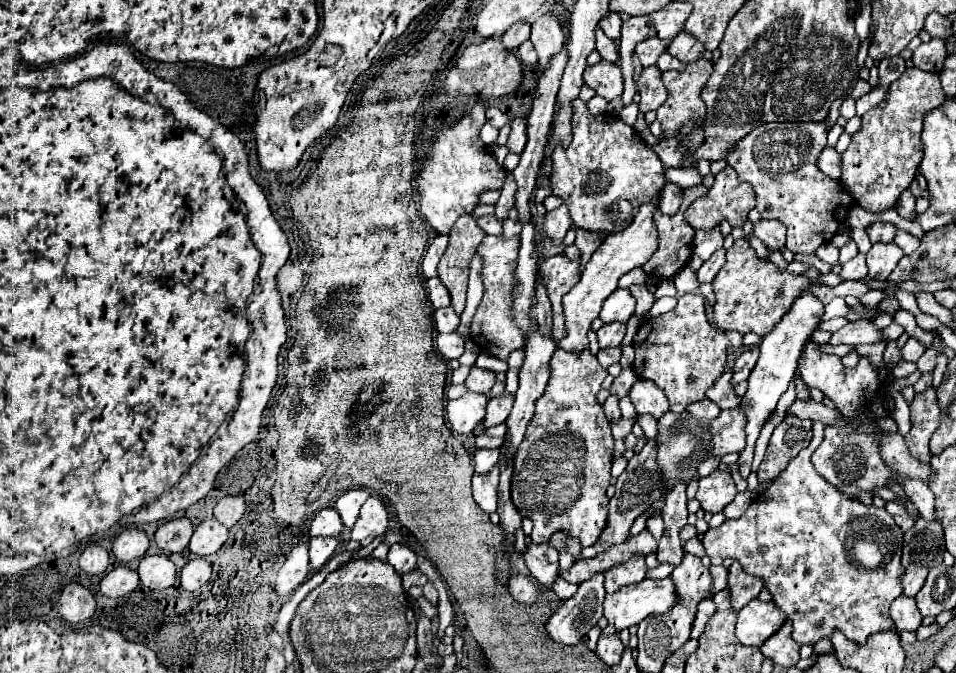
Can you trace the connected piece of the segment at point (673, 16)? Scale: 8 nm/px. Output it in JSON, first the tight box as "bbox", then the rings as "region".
{"bbox":[620,1,690,105],"region":[[[672,1],[668,7],[644,15],[644,17],[630,17],[622,25],[622,37],[620,37],[620,69],[622,69],[622,79],[624,79],[624,95],[622,101],[624,105],[632,103],[632,97],[636,95],[636,81],[632,77],[632,57],[634,57],[634,47],[648,37],[658,37],[664,41],[674,39],[678,33],[682,33],[682,27],[686,19],[690,17],[690,3],[682,1]]]}

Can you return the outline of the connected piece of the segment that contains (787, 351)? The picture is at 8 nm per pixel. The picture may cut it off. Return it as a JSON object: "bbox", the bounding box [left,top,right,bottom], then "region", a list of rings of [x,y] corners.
{"bbox":[740,291,824,479],"region":[[[804,291],[794,305],[790,307],[790,311],[786,311],[786,315],[774,325],[774,331],[770,331],[762,343],[760,343],[760,359],[748,379],[748,391],[742,397],[742,405],[740,409],[746,411],[748,417],[748,425],[746,425],[746,449],[740,453],[740,473],[746,479],[750,475],[750,465],[752,465],[752,455],[754,455],[754,443],[760,435],[762,425],[766,423],[766,419],[770,417],[770,413],[776,409],[776,403],[780,399],[780,395],[788,389],[788,383],[792,381],[792,377],[796,375],[796,365],[802,353],[802,347],[808,343],[808,339],[812,337],[812,333],[818,329],[820,317],[822,317],[824,305],[816,299],[816,295],[812,291]]]}

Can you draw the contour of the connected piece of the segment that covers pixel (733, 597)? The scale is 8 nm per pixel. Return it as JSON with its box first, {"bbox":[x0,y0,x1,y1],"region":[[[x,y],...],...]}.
{"bbox":[728,561,762,611],"region":[[[738,561],[732,563],[728,569],[728,589],[730,589],[730,603],[734,611],[740,611],[748,601],[758,597],[762,591],[762,579],[752,577],[742,571],[742,565]]]}

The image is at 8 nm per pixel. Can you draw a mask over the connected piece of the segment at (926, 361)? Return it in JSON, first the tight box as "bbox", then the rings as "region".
{"bbox":[916,349,940,373],"region":[[[926,349],[924,355],[916,361],[920,373],[932,373],[936,369],[936,357],[940,355],[938,349]]]}

